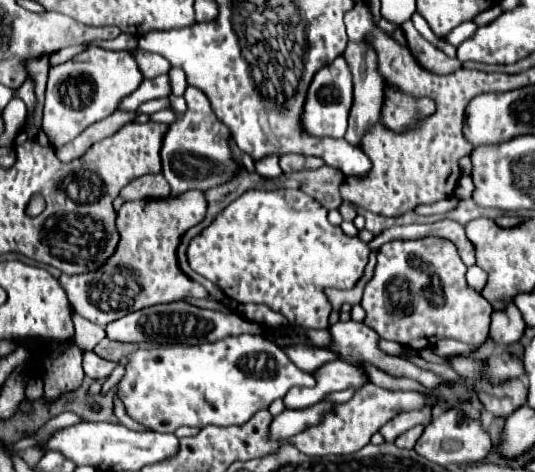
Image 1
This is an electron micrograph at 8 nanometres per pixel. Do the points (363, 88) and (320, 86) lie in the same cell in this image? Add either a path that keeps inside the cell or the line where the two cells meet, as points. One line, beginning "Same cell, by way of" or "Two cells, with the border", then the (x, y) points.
Two cells, with the border (342, 55), (350, 69), (353, 82), (353, 102), (351, 103), (348, 127), (344, 137)

